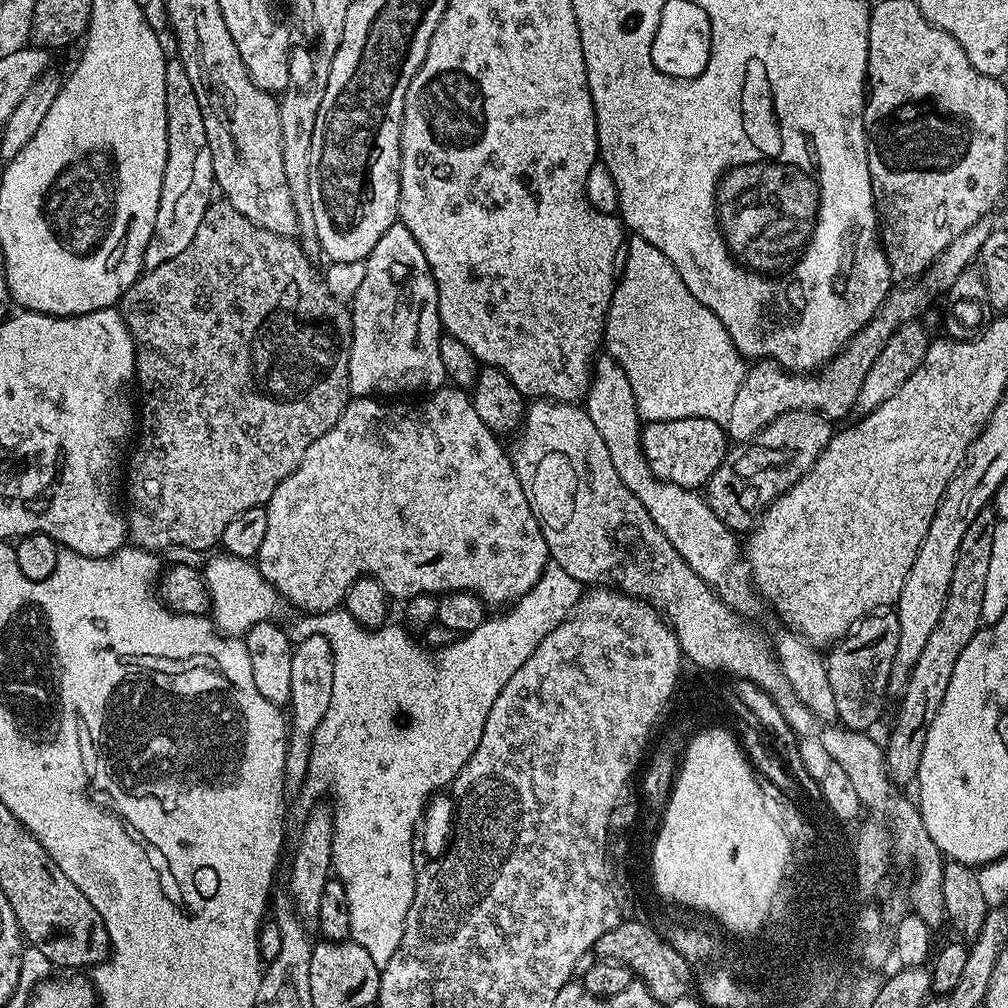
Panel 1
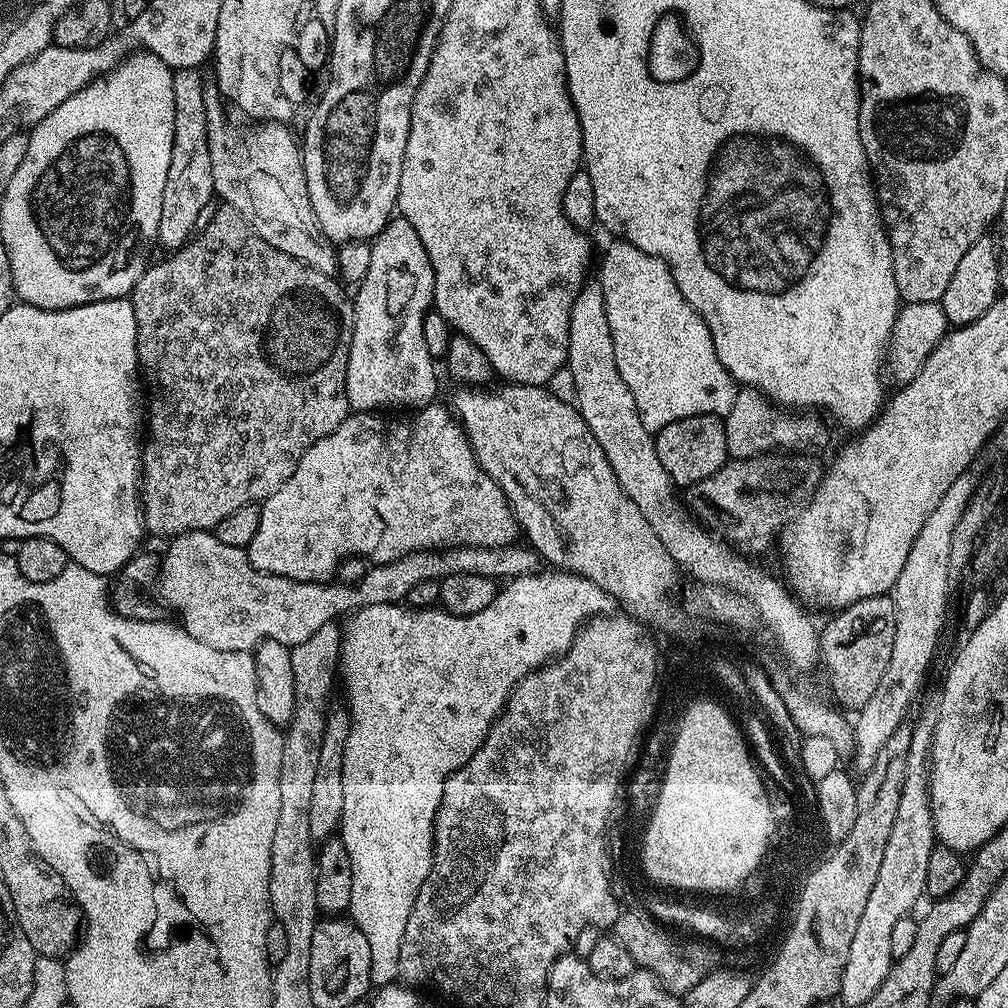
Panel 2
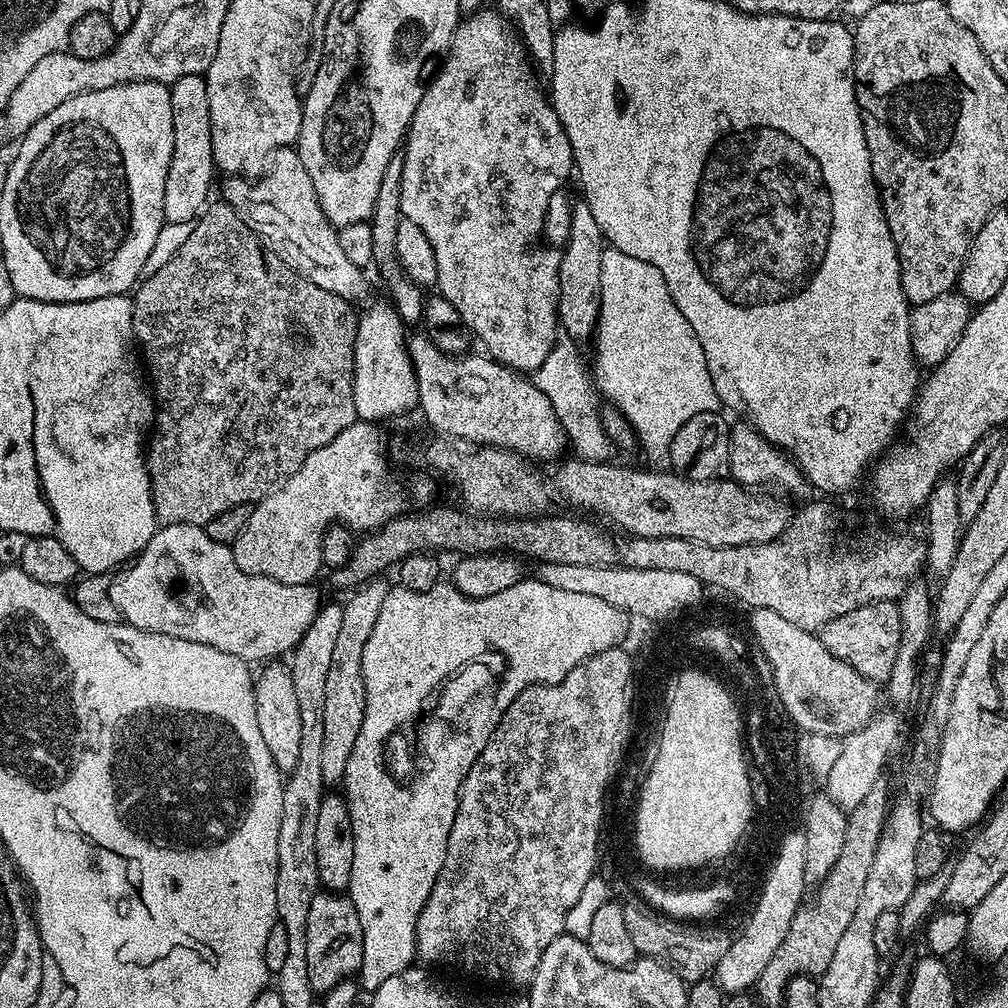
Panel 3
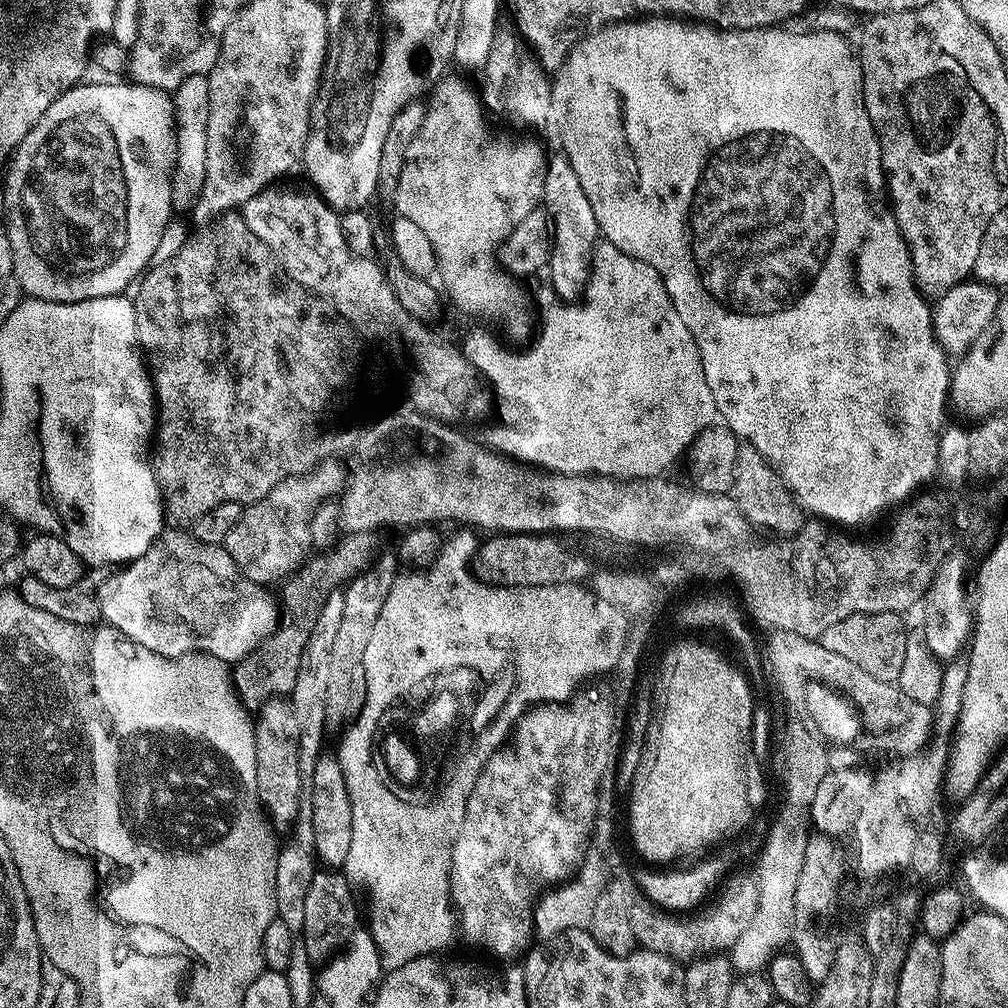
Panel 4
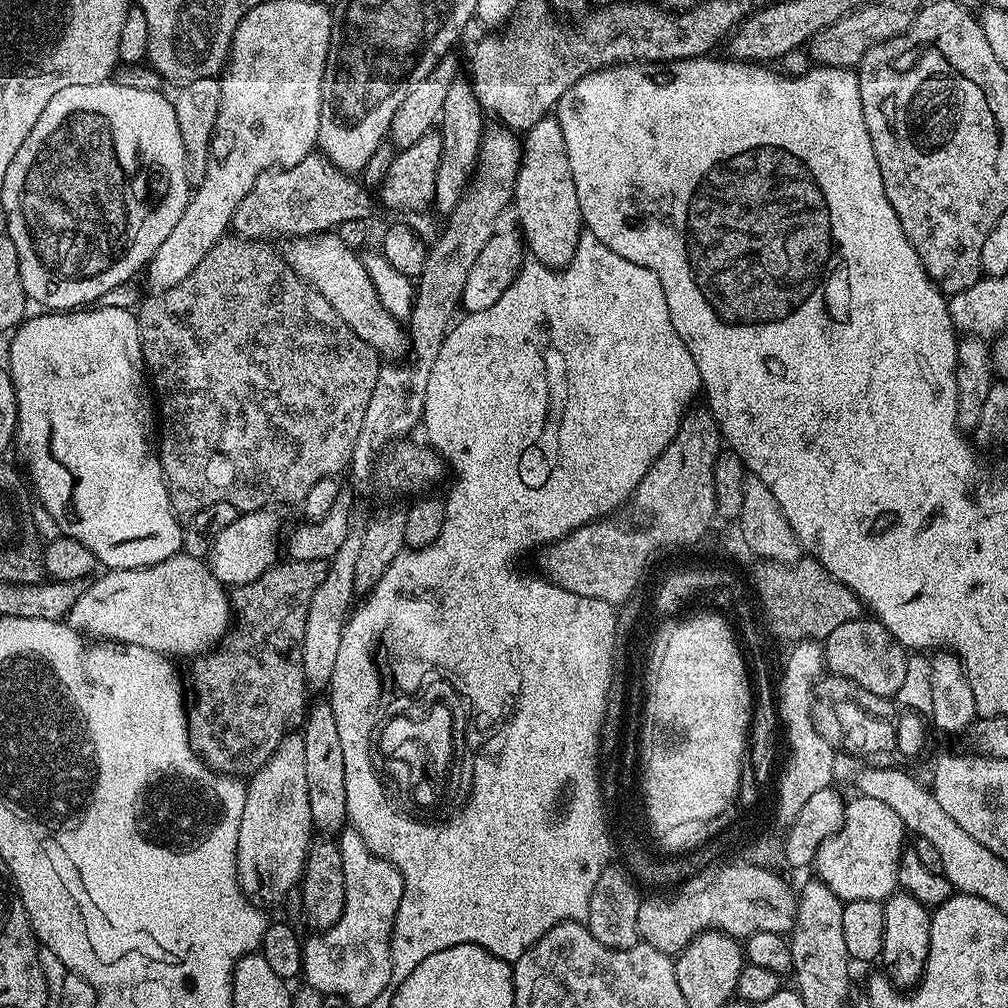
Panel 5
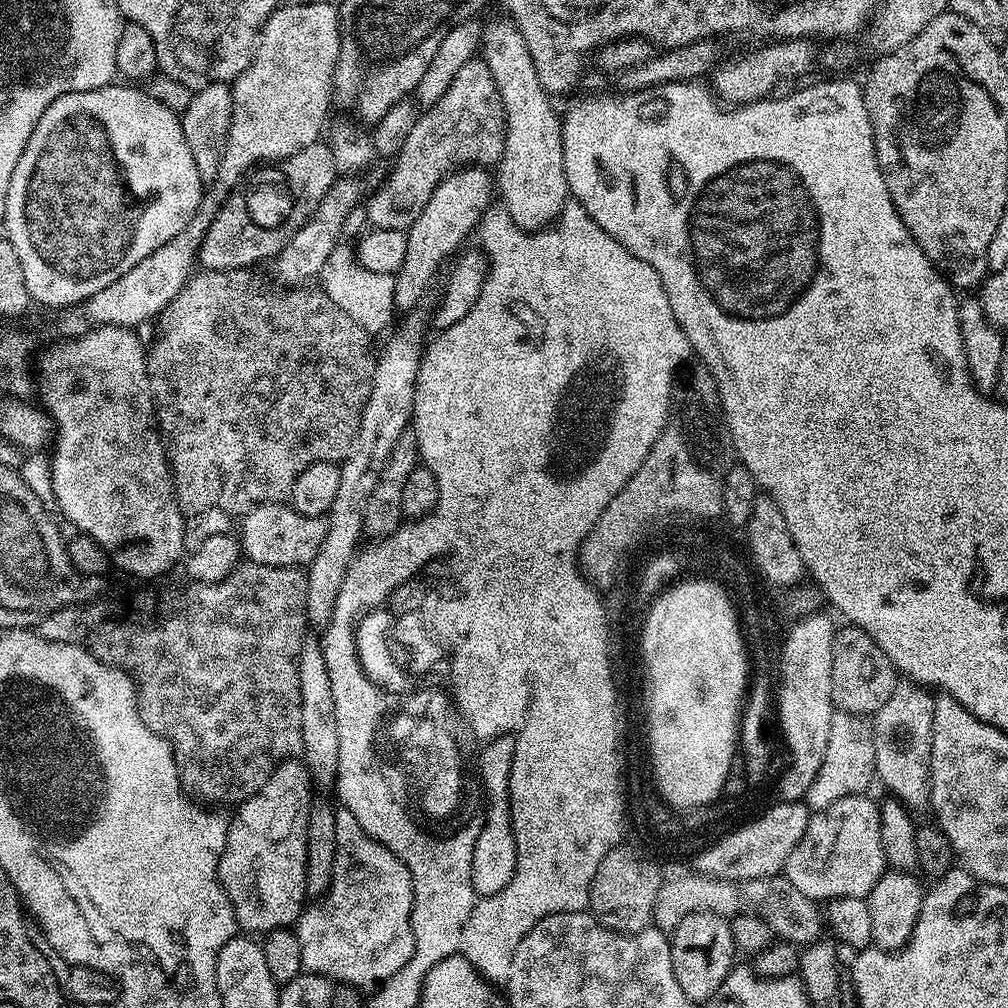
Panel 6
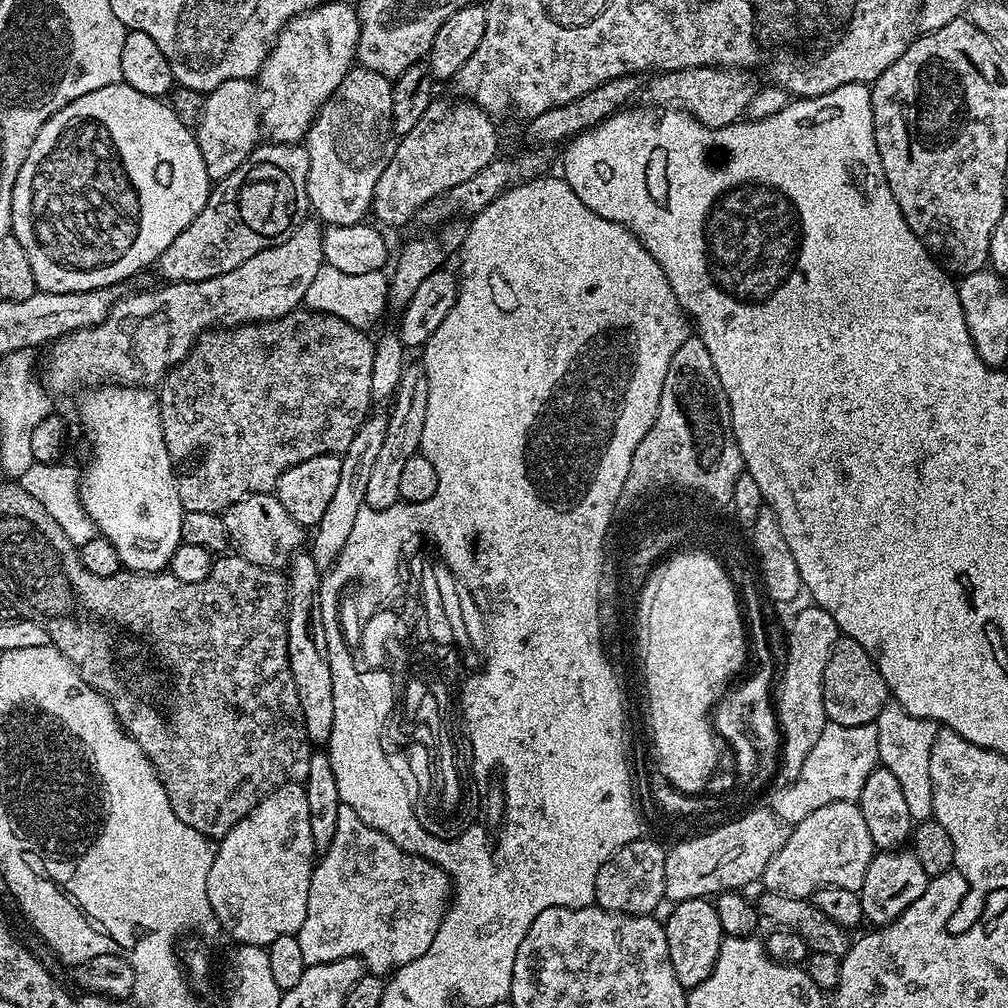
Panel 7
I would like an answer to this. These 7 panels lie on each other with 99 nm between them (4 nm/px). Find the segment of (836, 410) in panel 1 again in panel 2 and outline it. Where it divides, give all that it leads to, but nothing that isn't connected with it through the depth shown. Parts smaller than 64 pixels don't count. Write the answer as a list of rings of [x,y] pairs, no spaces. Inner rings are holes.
[[[741,387],[734,398],[734,406],[730,406],[727,416],[723,417],[728,455],[734,460],[748,460],[777,450],[808,454],[813,451],[812,447],[824,448],[828,444],[828,428],[812,416],[815,415],[781,410],[755,388]]]

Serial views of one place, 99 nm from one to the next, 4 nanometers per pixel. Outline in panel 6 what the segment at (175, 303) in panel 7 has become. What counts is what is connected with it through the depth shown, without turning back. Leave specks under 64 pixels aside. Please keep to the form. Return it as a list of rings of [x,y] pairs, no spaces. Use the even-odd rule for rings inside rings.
[[[341,175],[333,184],[332,189],[322,198],[320,205],[314,210],[314,214],[302,227],[282,246],[282,250],[274,257],[276,264],[276,276],[281,285],[284,286],[304,286],[315,281],[319,277],[320,271],[334,253],[336,245],[341,243],[342,229],[346,218],[352,209],[361,203],[365,195],[364,188],[360,185],[360,180],[356,176]]]

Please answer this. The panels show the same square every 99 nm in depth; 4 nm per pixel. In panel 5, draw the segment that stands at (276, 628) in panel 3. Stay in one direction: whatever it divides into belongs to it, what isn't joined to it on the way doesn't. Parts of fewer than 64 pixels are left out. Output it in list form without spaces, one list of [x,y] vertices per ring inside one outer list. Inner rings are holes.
[[[181,550],[170,558],[157,560],[154,566],[101,571],[85,587],[78,602],[74,602],[66,623],[76,632],[84,633],[88,638],[142,646],[149,648],[152,652],[167,654],[172,658],[184,655],[192,658],[219,645],[220,641],[228,635],[233,620],[234,609],[229,589],[222,582],[218,582],[218,578],[214,578],[214,574],[201,557],[188,556]]]

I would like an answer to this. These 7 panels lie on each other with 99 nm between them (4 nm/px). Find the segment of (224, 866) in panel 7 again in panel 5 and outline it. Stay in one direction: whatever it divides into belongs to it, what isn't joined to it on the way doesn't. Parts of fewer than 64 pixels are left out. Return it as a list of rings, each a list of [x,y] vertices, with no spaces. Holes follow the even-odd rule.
[[[293,730],[287,736],[282,738],[282,742],[278,746],[278,750],[274,750],[274,754],[270,754],[270,758],[257,772],[253,772],[247,781],[246,787],[246,810],[242,812],[242,827],[238,830],[238,850],[236,851],[236,875],[240,877],[240,888],[246,894],[252,892],[260,892],[260,896],[264,900],[280,900],[287,892],[295,893],[298,885],[304,875],[304,863],[308,857],[308,845],[314,839],[314,829],[312,819],[310,818],[310,794],[306,790],[306,746],[304,745],[304,737],[299,731]]]

